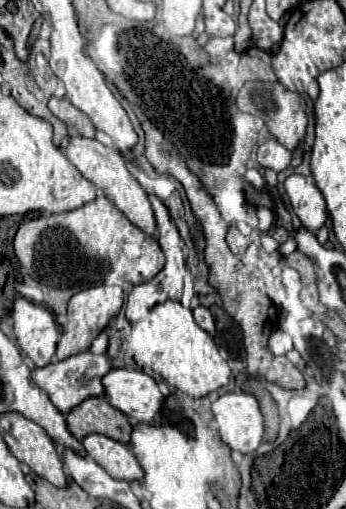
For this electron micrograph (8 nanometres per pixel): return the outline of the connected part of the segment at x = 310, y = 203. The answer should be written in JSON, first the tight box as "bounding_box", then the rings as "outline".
{"bounding_box":[284,173,326,233],"outline":[[[292,173],[284,181],[284,189],[290,199],[290,207],[298,215],[302,225],[316,233],[326,221],[326,203],[316,183],[304,175]]]}

